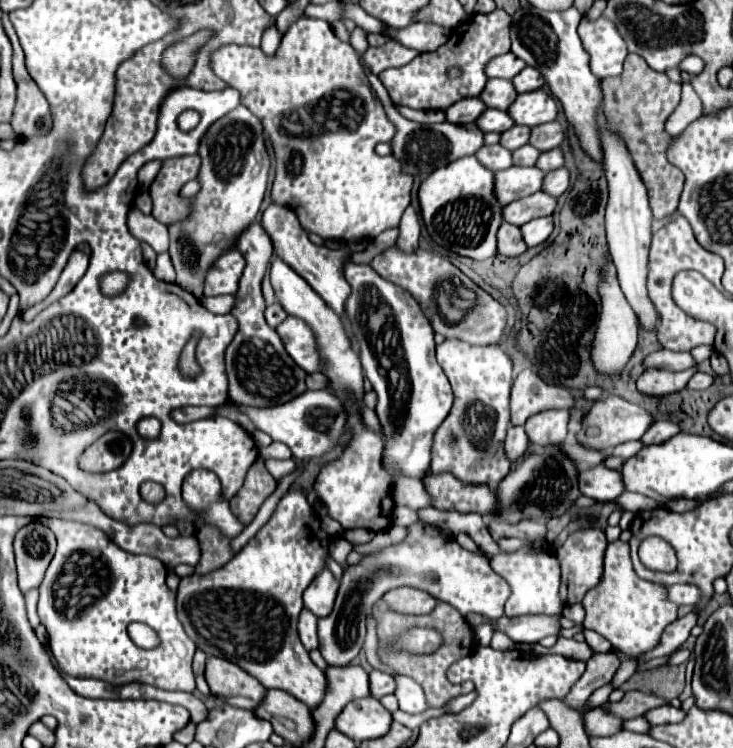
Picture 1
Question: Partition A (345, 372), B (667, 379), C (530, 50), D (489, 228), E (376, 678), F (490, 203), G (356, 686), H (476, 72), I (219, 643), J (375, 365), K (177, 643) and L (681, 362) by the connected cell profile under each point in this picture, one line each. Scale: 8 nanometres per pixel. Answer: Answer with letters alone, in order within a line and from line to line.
A
B
C
D F
E
G
H
I
J
K
L

